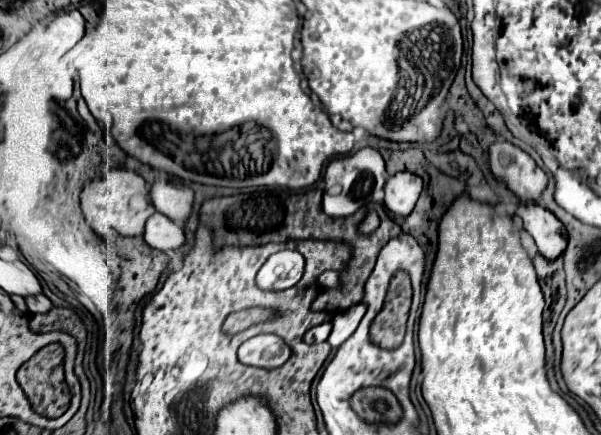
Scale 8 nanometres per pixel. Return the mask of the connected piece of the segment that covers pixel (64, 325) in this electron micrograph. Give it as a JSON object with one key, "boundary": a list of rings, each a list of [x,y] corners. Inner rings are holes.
{"boundary":[[[54,307],[48,313],[42,315],[32,315],[30,319],[30,329],[34,333],[46,333],[46,331],[68,331],[78,339],[80,345],[86,343],[86,329],[80,321],[80,317],[66,307]]]}

